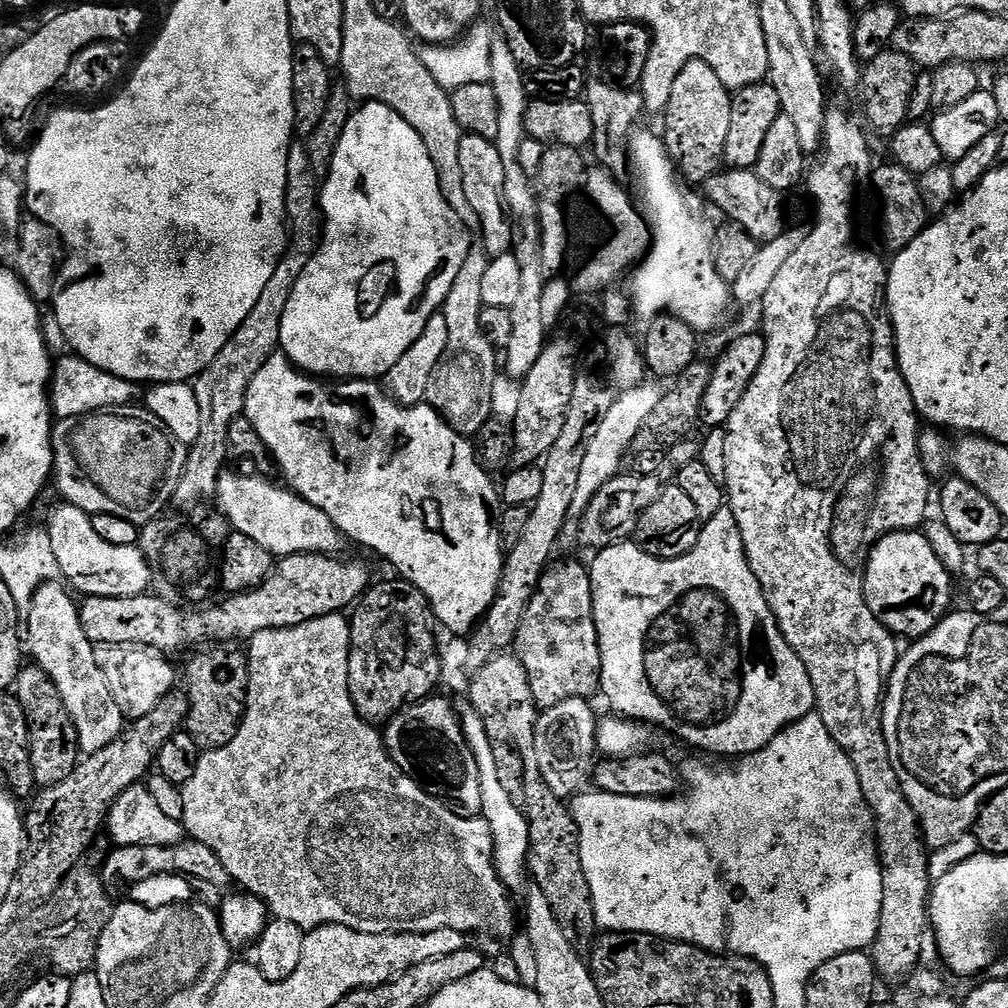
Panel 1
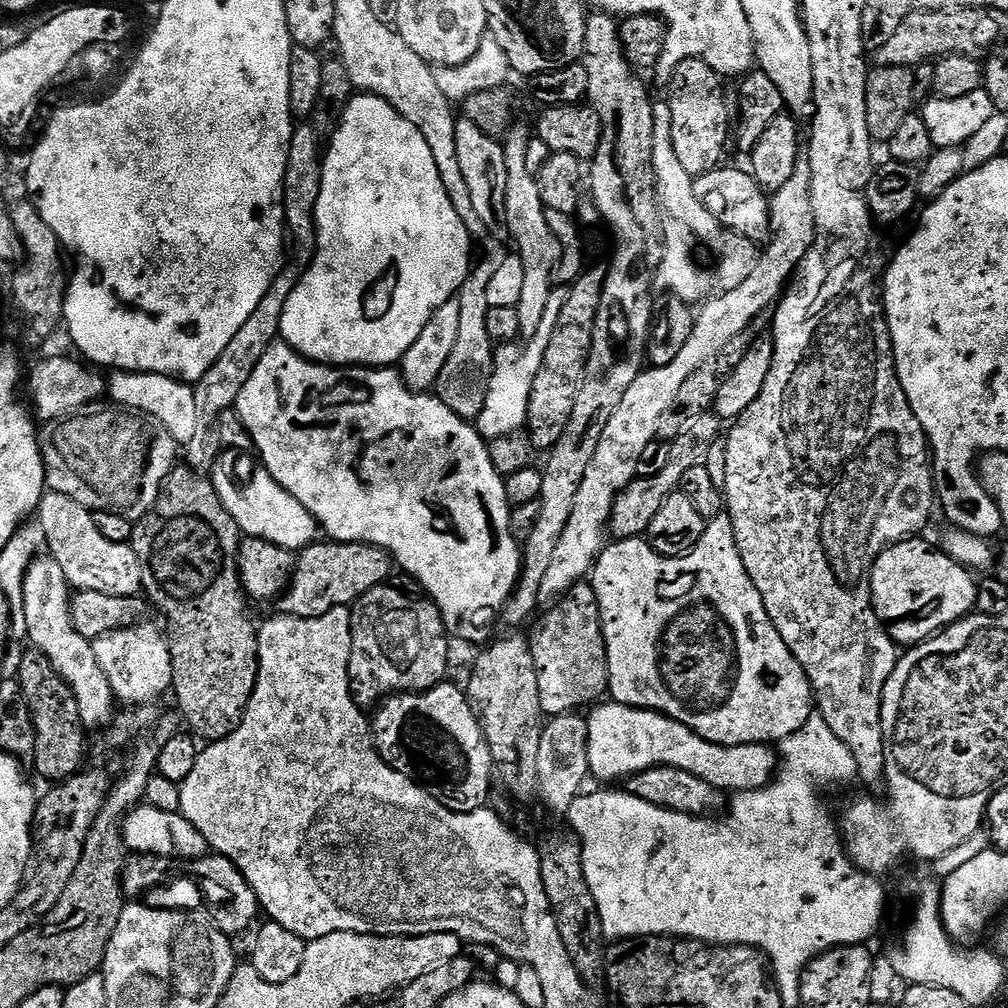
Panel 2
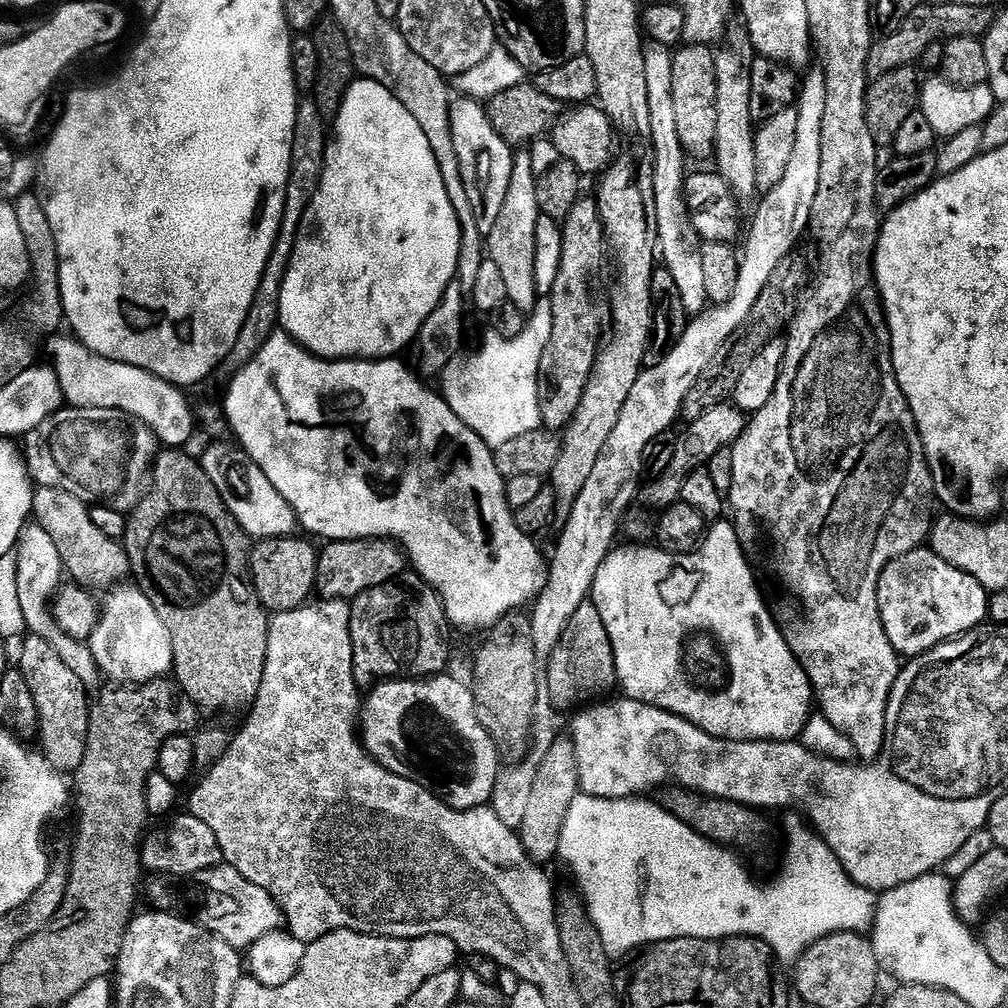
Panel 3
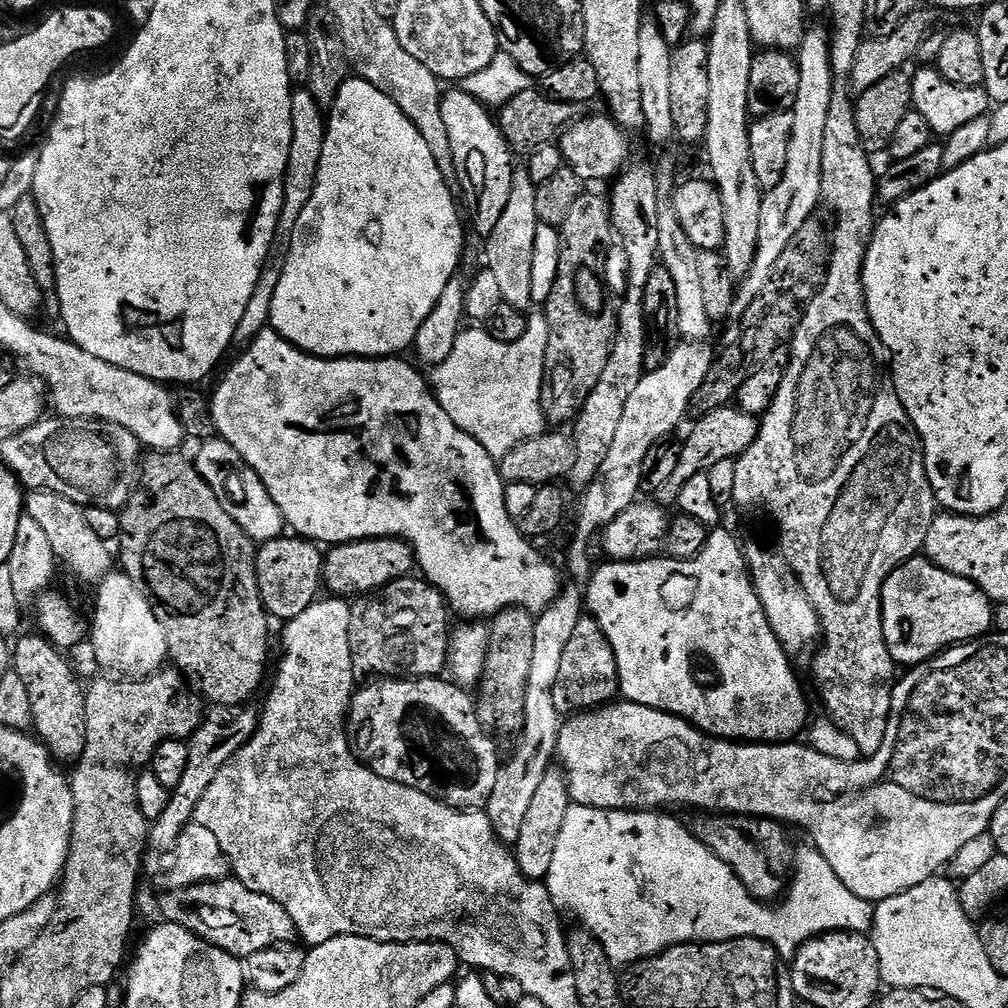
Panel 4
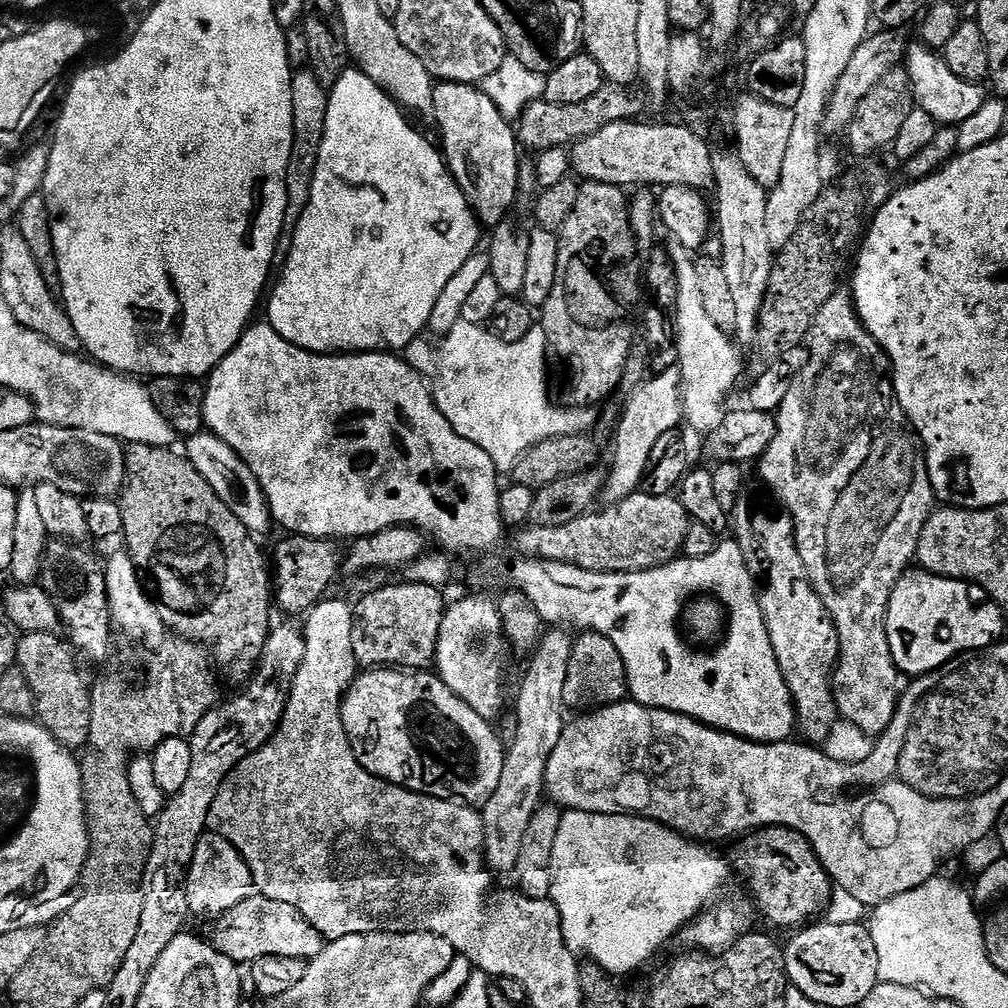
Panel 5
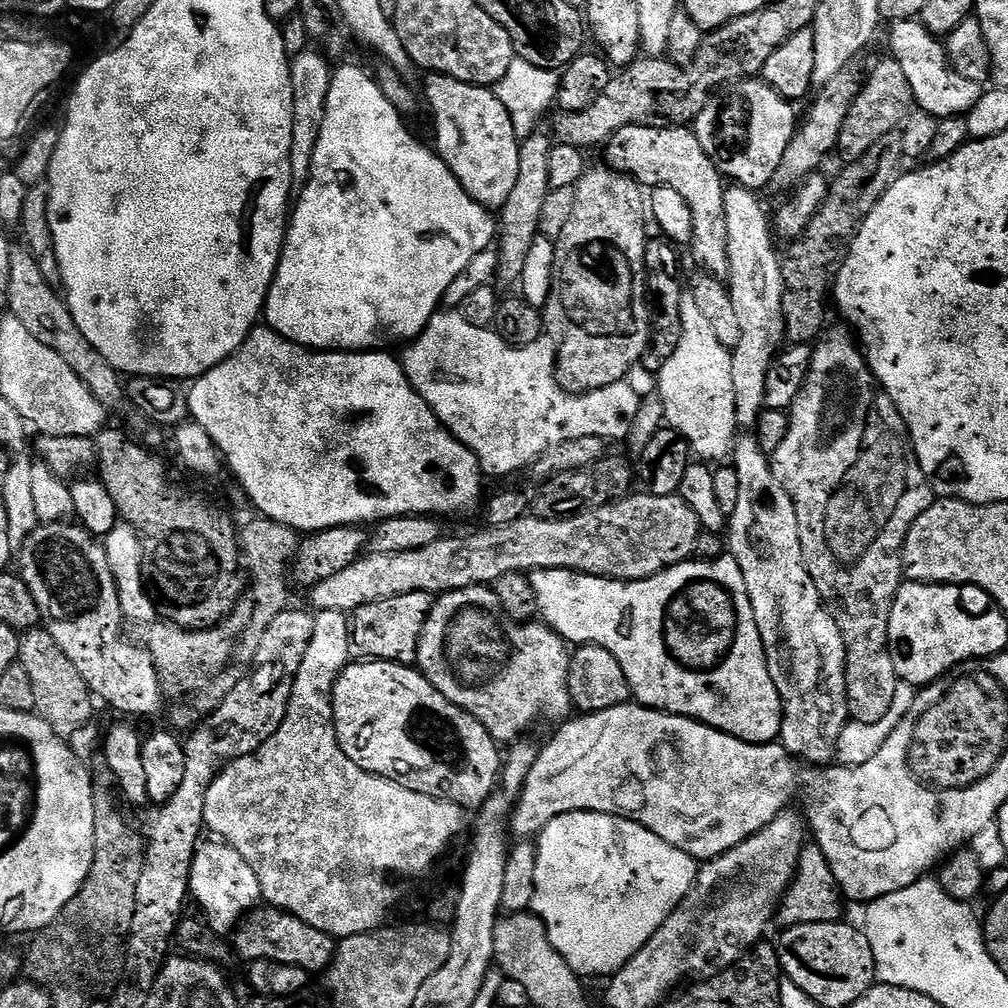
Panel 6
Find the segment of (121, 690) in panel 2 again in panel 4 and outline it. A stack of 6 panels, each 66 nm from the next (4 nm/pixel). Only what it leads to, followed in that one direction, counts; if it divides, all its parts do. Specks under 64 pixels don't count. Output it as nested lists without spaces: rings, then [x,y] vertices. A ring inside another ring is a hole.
[[[112,570],[99,581],[96,592],[96,617],[90,620],[90,644],[105,673],[140,680],[165,667],[169,659],[166,630],[154,614],[150,602],[123,571]],[[116,571],[116,572],[115,572]]]

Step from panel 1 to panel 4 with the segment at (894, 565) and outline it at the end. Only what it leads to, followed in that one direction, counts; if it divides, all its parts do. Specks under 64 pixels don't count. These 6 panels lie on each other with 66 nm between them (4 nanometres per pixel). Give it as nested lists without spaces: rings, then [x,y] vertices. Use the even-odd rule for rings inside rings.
[[[917,554],[893,567],[882,586],[880,609],[893,661],[900,666],[915,666],[953,644],[985,635],[992,628],[994,604],[974,582],[950,574]]]

